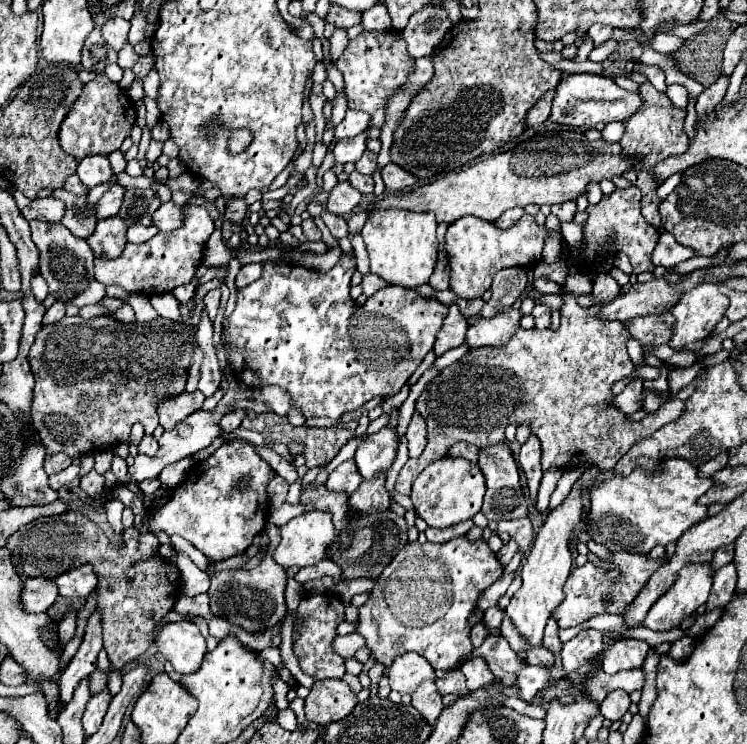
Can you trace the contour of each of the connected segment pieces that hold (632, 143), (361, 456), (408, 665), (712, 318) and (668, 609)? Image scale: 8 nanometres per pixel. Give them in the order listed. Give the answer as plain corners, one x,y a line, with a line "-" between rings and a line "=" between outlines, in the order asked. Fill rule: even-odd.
648,81
640,85
638,93
642,97
642,107
634,113
634,117
628,117
624,123
626,131
618,141
622,147
622,153
626,153
626,157
638,157
642,165
654,165
654,161
662,161
662,157
684,153
688,145
688,137
684,133
686,111
676,109
666,97
666,93
656,91
=
384,427
378,433
366,435
362,439
362,443
356,449
354,461
358,465
358,471
366,479
366,477
374,477
374,473
378,471
386,473
396,459
396,451
398,451
396,431
=
418,653
398,655
388,667
386,677
390,681
390,687
402,695
414,693
416,685
420,685
426,679
436,679
432,665
=
702,283
696,289
690,289
676,307
672,307
676,327
668,345
680,351
684,345
708,337
708,333
724,317
726,309
728,297
718,289
718,285
=
692,563
678,571
672,587
658,597
642,621
652,631
668,631
678,627
692,611
702,607
712,589
712,567
710,563

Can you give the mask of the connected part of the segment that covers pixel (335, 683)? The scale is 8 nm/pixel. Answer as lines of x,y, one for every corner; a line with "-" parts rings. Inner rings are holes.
322,679
312,685
306,697
306,719
328,725
344,719
356,705
356,693
342,679

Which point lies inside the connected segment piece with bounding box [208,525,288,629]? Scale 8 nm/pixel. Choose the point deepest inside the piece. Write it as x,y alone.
255,598

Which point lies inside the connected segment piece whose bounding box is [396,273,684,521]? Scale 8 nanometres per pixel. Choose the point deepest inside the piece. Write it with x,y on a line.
559,381

